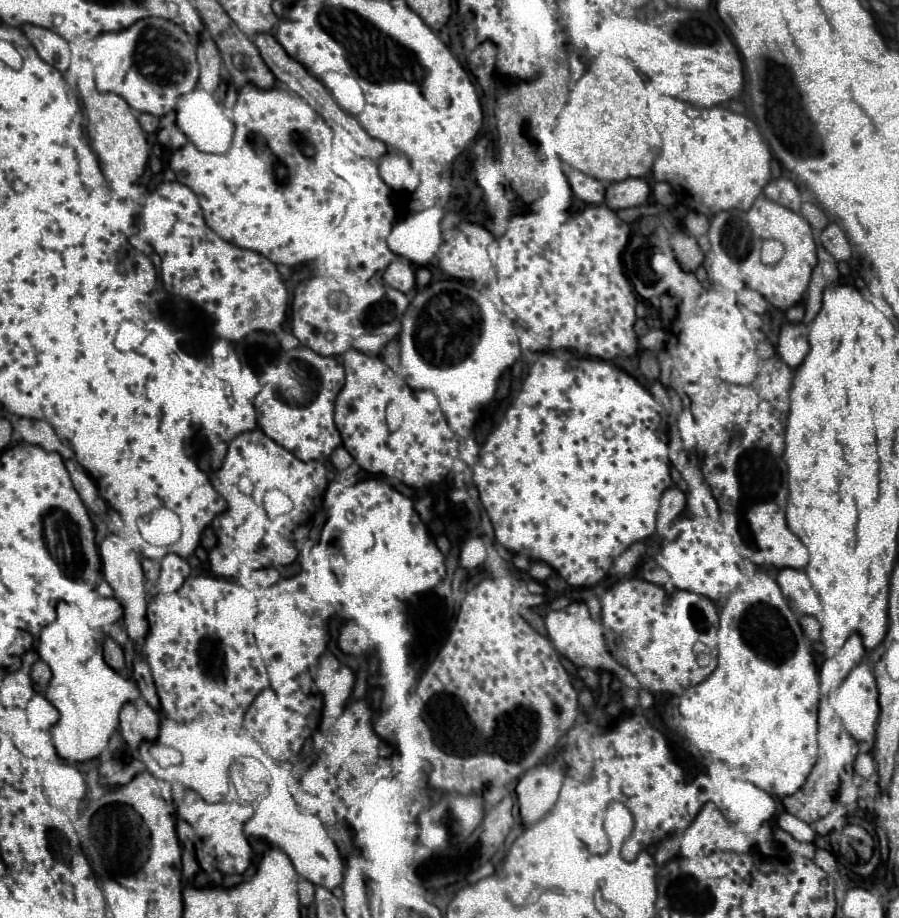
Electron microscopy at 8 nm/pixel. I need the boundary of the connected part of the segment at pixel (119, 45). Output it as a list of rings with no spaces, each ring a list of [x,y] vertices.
[[[142,18],[120,32],[104,32],[94,38],[88,54],[98,92],[122,96],[134,110],[164,116],[174,110],[178,98],[198,84],[196,46],[180,26],[164,18]]]

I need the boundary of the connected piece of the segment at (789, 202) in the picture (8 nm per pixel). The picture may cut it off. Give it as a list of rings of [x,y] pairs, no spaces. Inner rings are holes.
[[[778,178],[772,180],[766,188],[764,188],[764,196],[776,204],[782,204],[794,212],[800,210],[800,192],[796,188],[796,184],[788,178]]]

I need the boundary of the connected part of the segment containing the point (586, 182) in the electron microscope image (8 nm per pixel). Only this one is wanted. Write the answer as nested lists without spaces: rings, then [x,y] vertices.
[[[574,170],[570,176],[568,176],[568,182],[570,182],[570,188],[574,192],[576,198],[584,200],[586,204],[602,204],[604,202],[604,184],[584,172],[578,172]]]

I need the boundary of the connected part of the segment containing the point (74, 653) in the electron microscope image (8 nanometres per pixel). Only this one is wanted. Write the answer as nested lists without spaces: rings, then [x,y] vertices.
[[[66,602],[58,604],[58,618],[56,618],[56,622],[48,624],[40,632],[38,654],[52,670],[52,680],[50,680],[50,684],[46,688],[46,700],[60,712],[60,720],[50,728],[50,734],[52,734],[52,742],[54,742],[56,754],[62,760],[68,760],[68,762],[86,762],[86,760],[98,758],[102,754],[102,750],[108,746],[110,736],[120,726],[120,720],[118,720],[120,708],[126,702],[136,704],[138,698],[140,698],[140,690],[138,690],[136,682],[130,680],[130,678],[124,678],[118,670],[110,668],[104,662],[102,638],[104,638],[104,634],[100,630],[88,628],[86,620],[82,620],[80,610],[76,606],[72,606],[72,604],[66,604]]]

